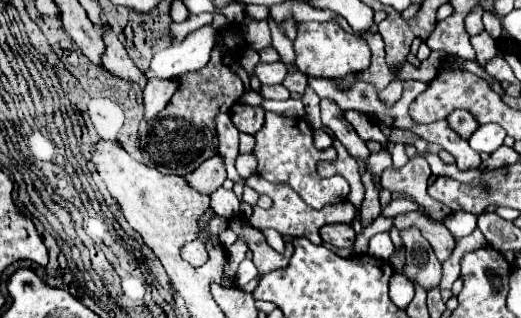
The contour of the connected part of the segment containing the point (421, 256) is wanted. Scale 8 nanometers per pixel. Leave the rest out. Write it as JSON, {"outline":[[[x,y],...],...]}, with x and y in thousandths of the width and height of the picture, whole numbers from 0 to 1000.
{"outline":[[[802,714],[768,726],[768,745],[779,777],[779,840],[768,858],[787,884],[802,884],[814,909],[837,903],[848,871],[848,833],[837,814],[825,764],[810,745]]]}

